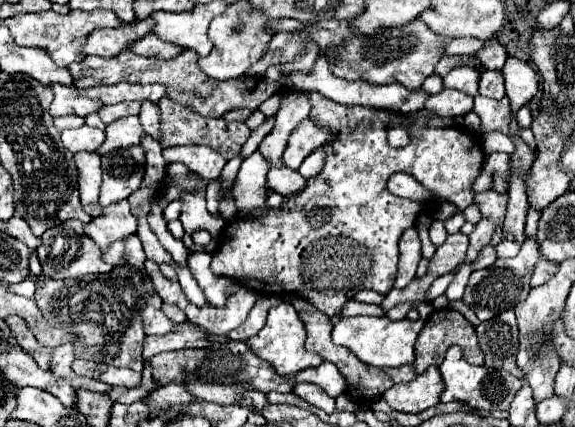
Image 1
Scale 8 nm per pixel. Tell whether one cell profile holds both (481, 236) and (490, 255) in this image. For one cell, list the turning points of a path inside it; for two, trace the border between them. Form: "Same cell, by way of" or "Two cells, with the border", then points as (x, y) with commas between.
Two cells, with the border (471, 262), (473, 262), (477, 258), (477, 255), (481, 252), (481, 249), (483, 249), (483, 247), (486, 247), (490, 244)

